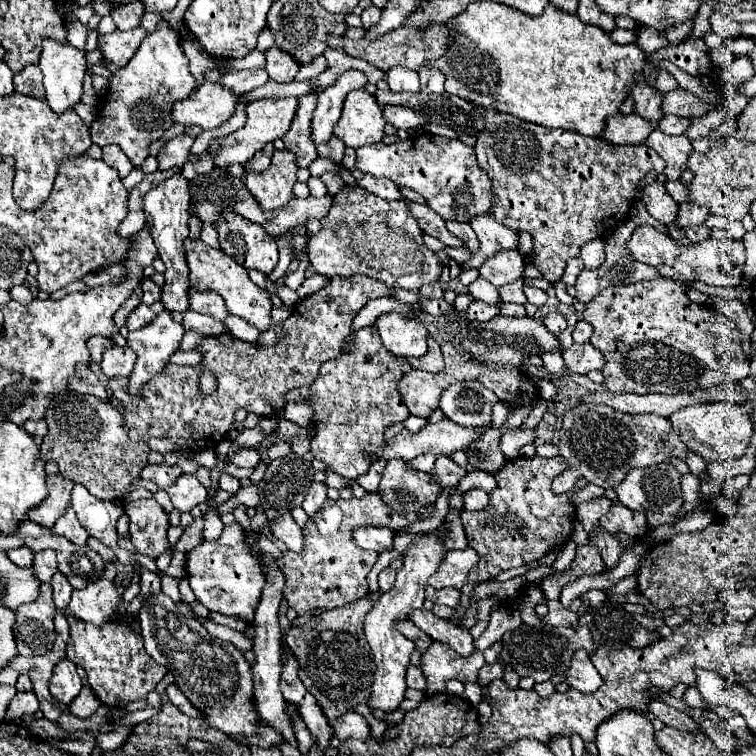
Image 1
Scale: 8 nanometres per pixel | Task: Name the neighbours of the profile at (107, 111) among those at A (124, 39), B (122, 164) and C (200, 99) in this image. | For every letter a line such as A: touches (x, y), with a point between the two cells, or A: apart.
A: touches (130, 59)
B: touches (122, 152)
C: touches (174, 105)

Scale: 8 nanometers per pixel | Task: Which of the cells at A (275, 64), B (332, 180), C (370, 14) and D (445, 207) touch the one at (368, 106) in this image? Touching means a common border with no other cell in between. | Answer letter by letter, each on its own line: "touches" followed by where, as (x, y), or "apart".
A: apart
B: apart
C: apart
D: touches (368, 144)

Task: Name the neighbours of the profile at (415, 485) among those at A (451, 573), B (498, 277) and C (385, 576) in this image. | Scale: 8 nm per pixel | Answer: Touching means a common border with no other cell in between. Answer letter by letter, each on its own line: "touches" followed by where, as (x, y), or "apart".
A: apart
B: apart
C: apart

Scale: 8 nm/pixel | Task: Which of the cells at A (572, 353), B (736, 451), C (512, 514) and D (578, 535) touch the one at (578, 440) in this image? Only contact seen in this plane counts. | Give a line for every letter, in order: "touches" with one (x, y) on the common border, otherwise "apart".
A: apart
B: touches (678, 434)
C: touches (559, 475)
D: apart

